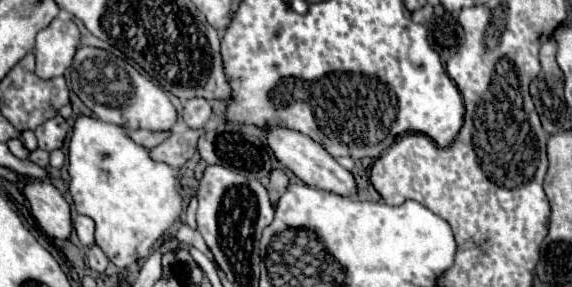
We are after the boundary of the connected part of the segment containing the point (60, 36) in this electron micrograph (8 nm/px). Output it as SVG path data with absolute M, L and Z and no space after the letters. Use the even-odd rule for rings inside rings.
M56 18L36 36L36 72L42 78L62 76L80 48L80 30L72 20Z

